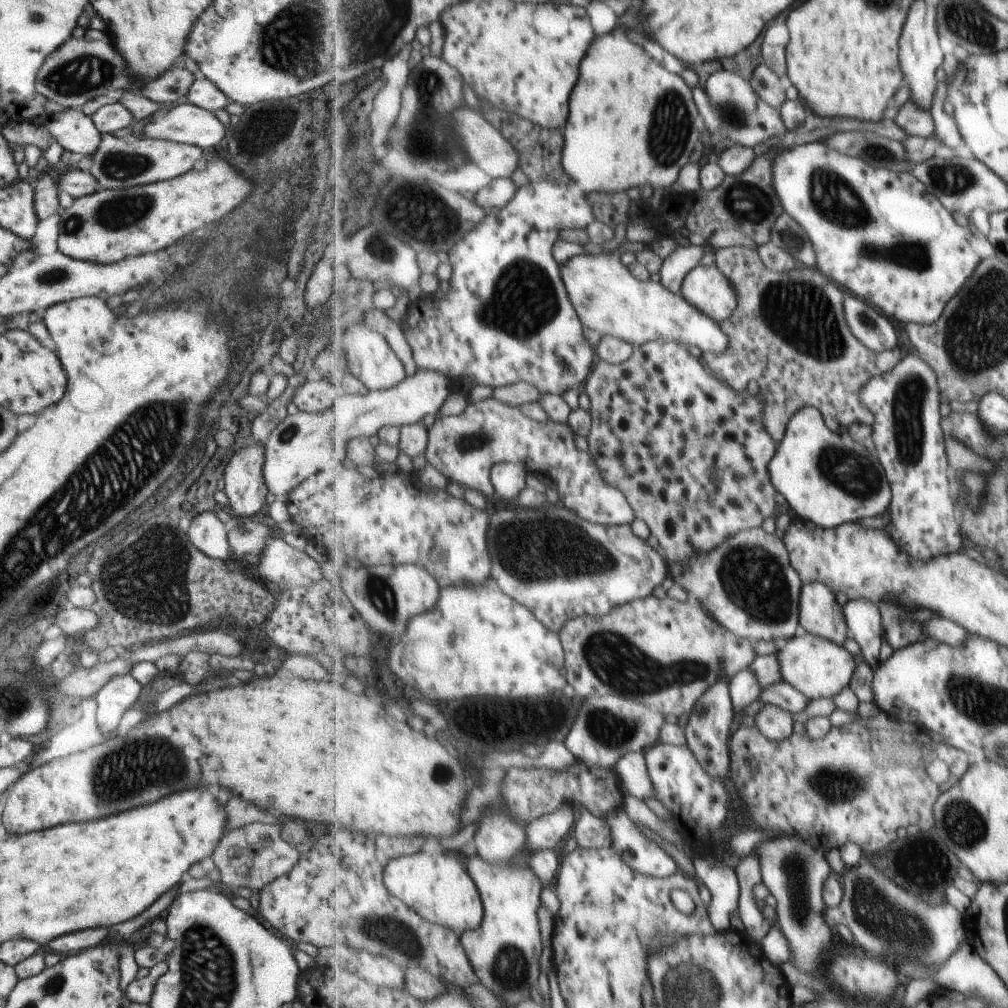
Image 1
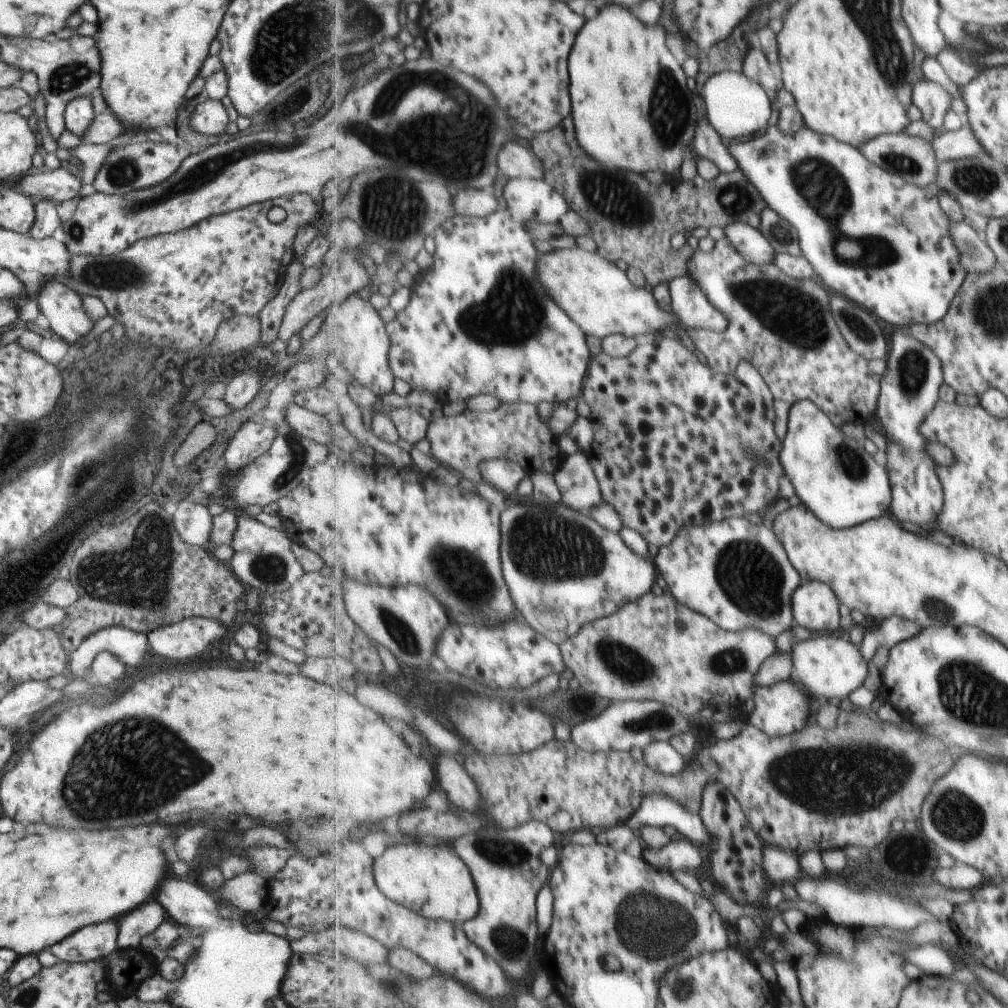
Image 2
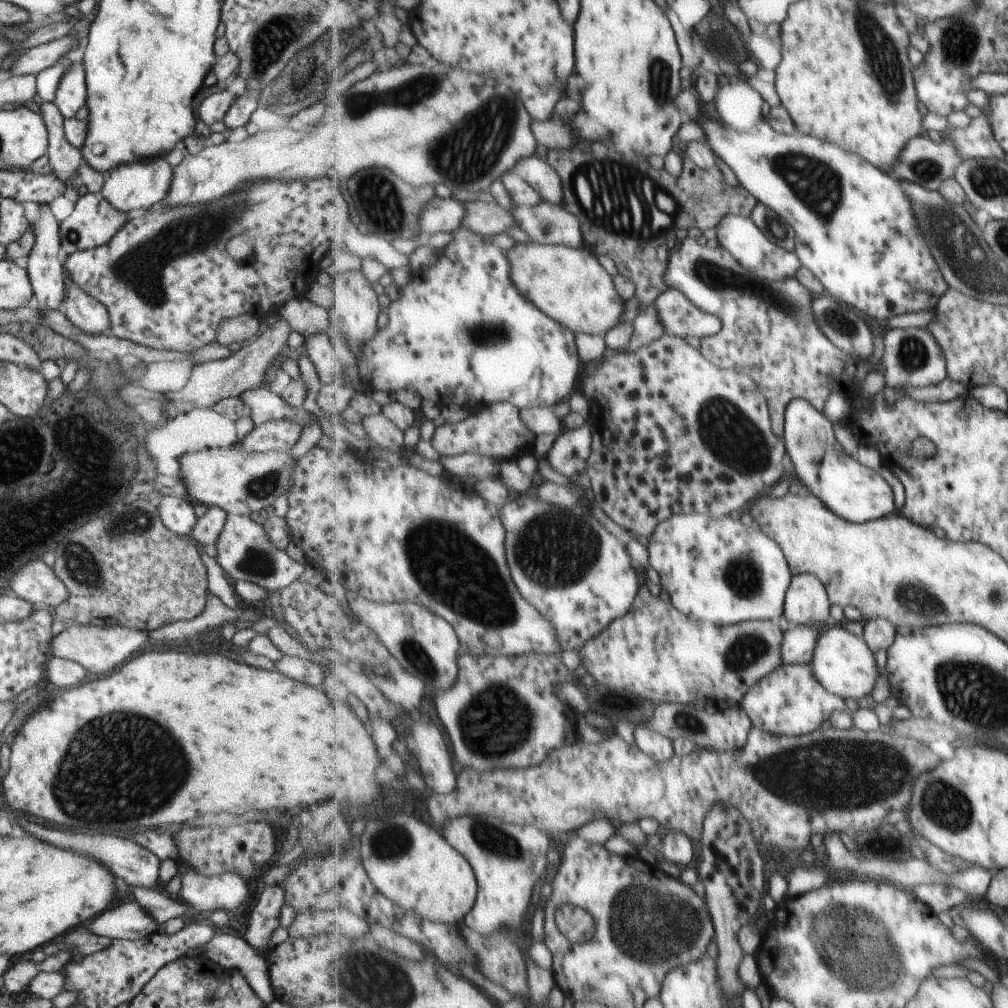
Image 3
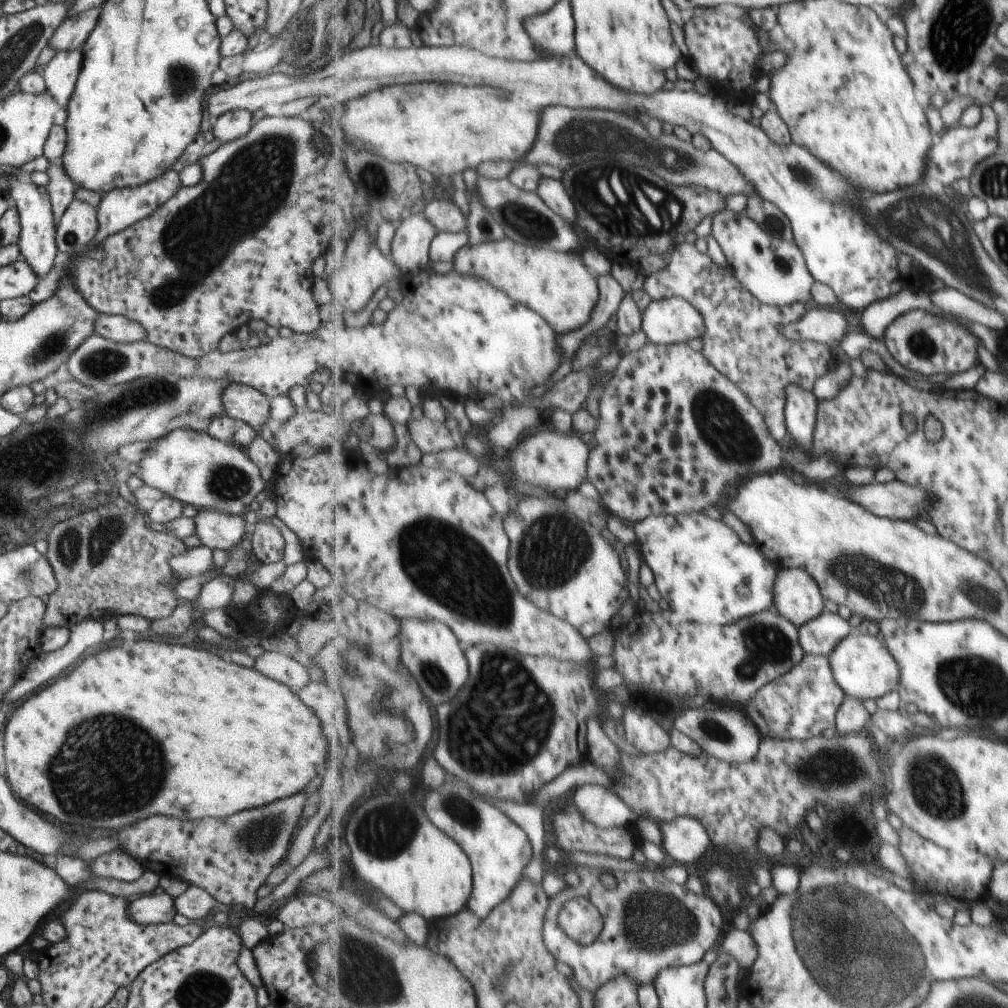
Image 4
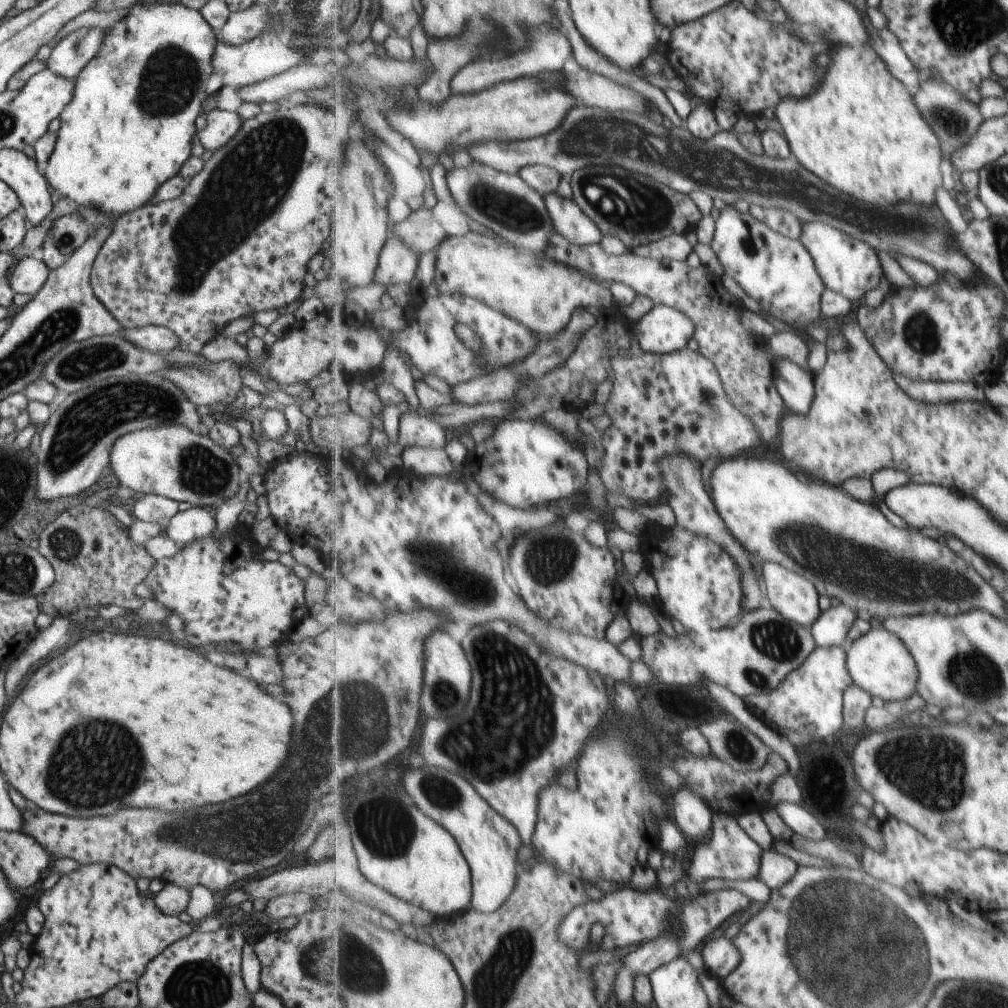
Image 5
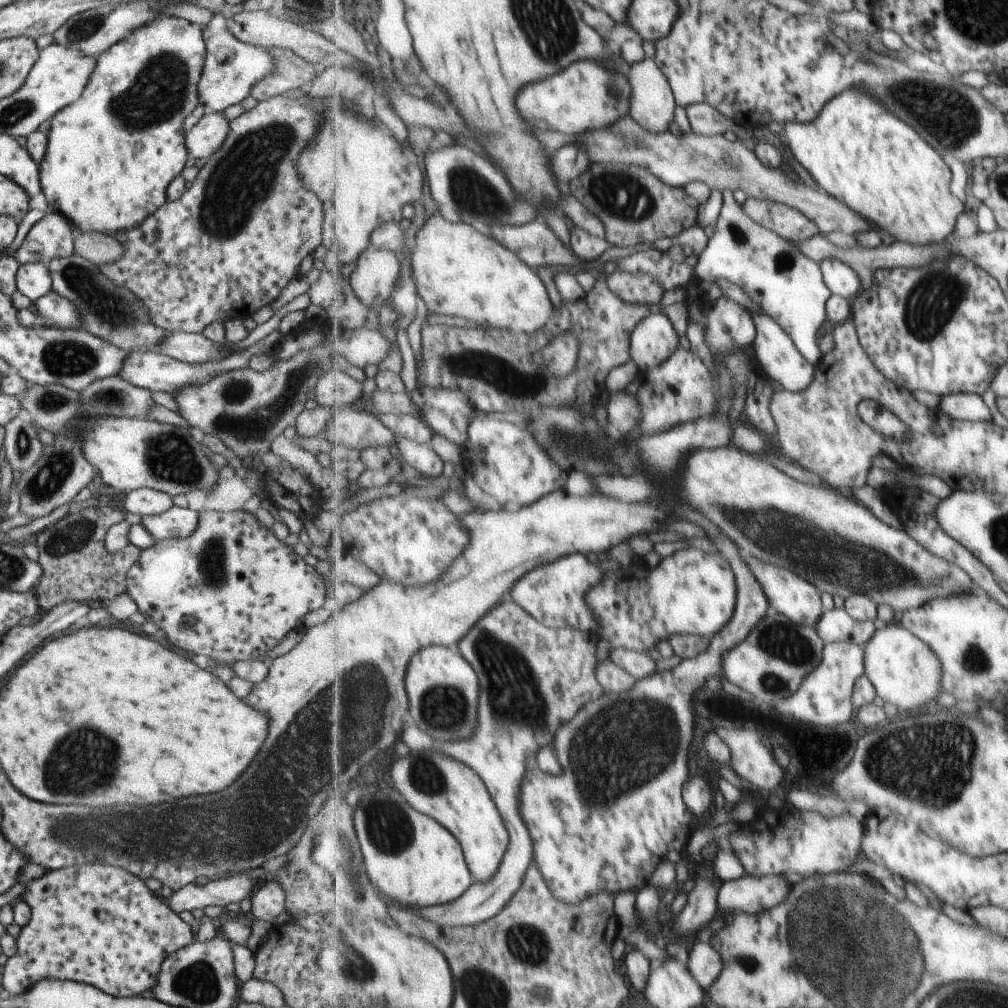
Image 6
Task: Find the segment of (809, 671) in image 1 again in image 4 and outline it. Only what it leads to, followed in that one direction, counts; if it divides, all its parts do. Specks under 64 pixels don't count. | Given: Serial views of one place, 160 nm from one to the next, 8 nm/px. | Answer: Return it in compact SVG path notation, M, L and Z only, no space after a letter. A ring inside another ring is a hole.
M852 632L845 640L842 640L838 647L829 656L832 669L841 688L847 695L851 695L861 700L877 700L893 690L899 690L902 680L902 666L898 659L894 657L886 641L875 635L864 635Z

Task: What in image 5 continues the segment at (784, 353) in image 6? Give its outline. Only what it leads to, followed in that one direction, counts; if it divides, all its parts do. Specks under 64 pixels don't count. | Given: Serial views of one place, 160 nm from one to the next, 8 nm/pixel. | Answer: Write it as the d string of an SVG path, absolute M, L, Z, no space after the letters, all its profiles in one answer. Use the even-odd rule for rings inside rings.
M790 360L777 362L775 371L775 385L786 404L788 412L793 414L807 414L811 412L816 396L814 373L803 370L803 366Z

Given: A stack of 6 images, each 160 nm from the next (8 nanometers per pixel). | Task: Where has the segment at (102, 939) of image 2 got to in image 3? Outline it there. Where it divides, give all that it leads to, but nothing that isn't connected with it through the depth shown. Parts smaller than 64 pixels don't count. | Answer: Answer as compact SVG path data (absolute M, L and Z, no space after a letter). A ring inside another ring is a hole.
M136 903L117 904L113 910L105 910L91 924L89 930L109 940L139 940L150 935L157 924Z

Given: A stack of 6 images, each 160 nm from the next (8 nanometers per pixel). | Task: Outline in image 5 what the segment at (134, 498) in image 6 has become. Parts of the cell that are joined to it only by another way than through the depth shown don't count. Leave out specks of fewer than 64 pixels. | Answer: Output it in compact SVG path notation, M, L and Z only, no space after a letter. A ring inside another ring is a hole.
M155 494L137 495L131 504L135 519L151 525L163 524L178 512L177 503Z

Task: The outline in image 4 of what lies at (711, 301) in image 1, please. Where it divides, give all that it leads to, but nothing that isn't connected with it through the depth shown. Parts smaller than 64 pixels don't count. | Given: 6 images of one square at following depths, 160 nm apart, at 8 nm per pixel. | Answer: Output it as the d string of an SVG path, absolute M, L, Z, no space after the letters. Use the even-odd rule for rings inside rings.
M685 298L653 300L642 311L642 330L648 341L658 345L686 343L703 337L703 315Z

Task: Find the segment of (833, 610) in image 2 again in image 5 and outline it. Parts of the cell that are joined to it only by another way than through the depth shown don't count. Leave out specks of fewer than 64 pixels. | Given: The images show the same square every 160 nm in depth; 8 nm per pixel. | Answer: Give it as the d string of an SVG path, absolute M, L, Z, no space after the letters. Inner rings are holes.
M770 561L764 563L762 574L770 604L787 620L811 629L822 614L815 584L803 574Z

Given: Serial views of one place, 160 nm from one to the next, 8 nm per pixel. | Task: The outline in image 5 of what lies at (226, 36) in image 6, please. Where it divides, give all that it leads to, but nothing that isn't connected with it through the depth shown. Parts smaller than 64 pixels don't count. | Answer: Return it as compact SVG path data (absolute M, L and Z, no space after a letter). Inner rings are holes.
M263 28L259 32L259 36L255 36L255 38L251 38L251 40L239 46L229 46L229 44L221 42L217 36L217 44L215 44L215 50L213 50L213 56L211 56L211 68L213 68L212 72L223 72L221 74L222 87L231 86L237 91L243 86L271 78L275 74L286 72L293 66L310 61L307 57L303 58L299 53L290 50L284 39L275 34L275 30Z

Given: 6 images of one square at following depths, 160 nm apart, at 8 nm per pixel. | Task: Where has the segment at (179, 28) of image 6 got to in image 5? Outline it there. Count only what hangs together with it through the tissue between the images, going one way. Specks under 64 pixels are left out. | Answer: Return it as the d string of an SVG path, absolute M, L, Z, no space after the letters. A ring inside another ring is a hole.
M149 4L149 6L133 6L127 14L125 20L117 22L115 26L103 29L103 40L99 50L95 52L95 56L85 64L85 67L77 74L74 79L73 91L71 92L71 100L59 114L59 130L56 132L55 146L53 152L47 160L45 172L43 176L49 184L49 189L55 190L59 197L67 200L75 205L94 208L99 212L103 212L108 218L114 219L123 214L131 213L147 205L151 201L157 186L178 175L181 165L190 157L190 150L193 138L197 134L195 131L195 118L203 110L203 101L206 99L205 84L213 68L211 68L211 56L217 44L217 36L211 30L209 24L203 20L203 16L197 12L178 4Z

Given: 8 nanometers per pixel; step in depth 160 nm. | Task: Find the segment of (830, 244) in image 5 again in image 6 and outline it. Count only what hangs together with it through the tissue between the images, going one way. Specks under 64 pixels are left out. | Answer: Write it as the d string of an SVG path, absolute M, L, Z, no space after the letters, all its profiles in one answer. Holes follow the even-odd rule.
M835 259L823 261L821 266L824 281L833 295L853 300L863 290L861 280L851 266Z

